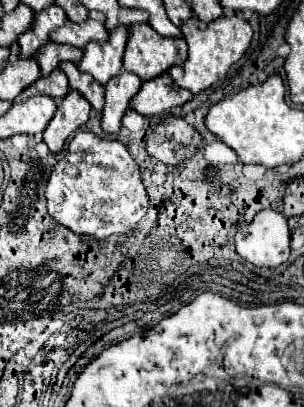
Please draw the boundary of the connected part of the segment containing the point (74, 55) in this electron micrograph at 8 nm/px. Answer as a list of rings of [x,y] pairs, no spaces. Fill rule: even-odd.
[[[47,43],[35,55],[37,63],[41,63],[41,73],[45,77],[51,75],[51,71],[57,69],[59,63],[63,63],[63,61],[77,63],[77,61],[81,61],[81,57],[83,57],[83,49],[69,47],[69,45],[59,45],[59,43]]]

